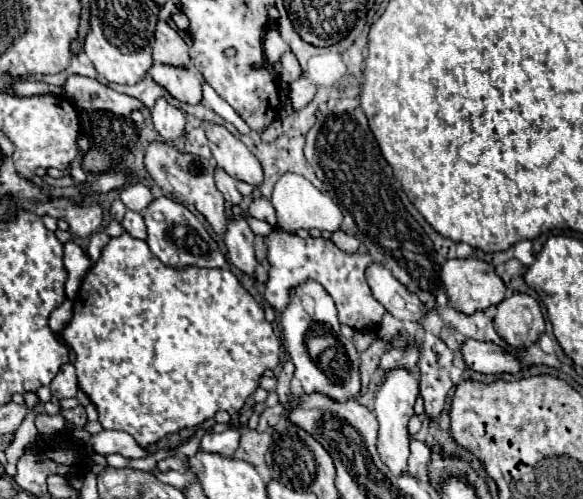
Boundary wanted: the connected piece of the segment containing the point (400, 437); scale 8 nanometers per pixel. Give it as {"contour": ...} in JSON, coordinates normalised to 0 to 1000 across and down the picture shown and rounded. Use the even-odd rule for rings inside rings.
{"contour":[[[679,735],[679,739],[666,739],[655,743],[655,768],[652,780],[645,788],[645,836],[652,848],[652,876],[648,876],[648,900],[652,900],[652,916],[655,924],[669,936],[669,944],[676,952],[693,952],[696,948],[696,924],[703,912],[700,900],[700,844],[707,836],[707,816],[710,804],[720,792],[720,760],[714,752],[714,739],[696,739],[696,735]]]}

